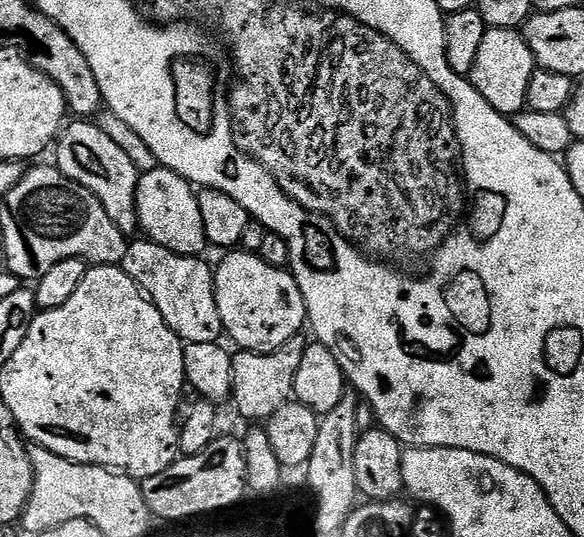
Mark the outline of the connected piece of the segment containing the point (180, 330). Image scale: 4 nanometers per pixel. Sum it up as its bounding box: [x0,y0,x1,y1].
[123,237,224,344]

